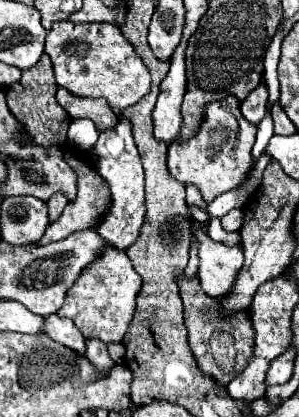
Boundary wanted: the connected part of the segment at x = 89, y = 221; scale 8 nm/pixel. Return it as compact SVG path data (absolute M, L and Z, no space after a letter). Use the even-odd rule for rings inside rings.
M67 155L67 161L71 167L79 173L79 193L73 203L65 207L61 217L47 227L43 233L43 239L35 245L47 245L51 241L65 239L73 231L83 231L95 227L95 217L107 207L109 203L109 187L99 173L75 159L73 155Z

